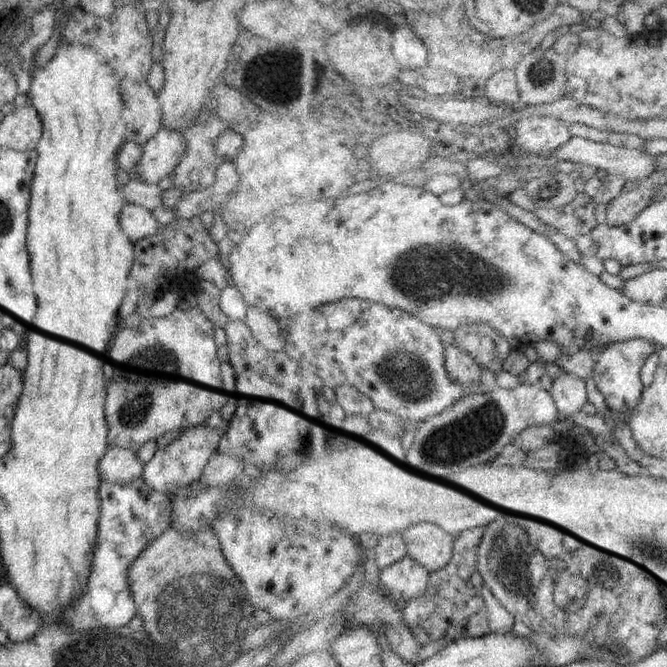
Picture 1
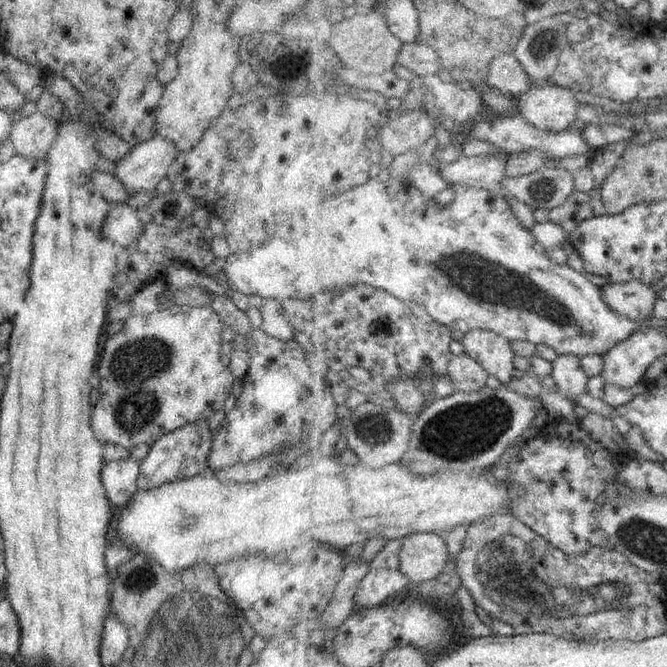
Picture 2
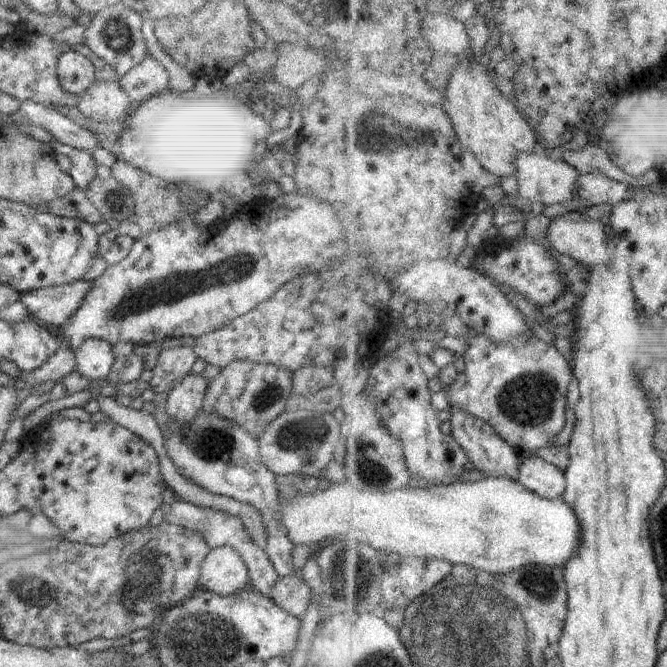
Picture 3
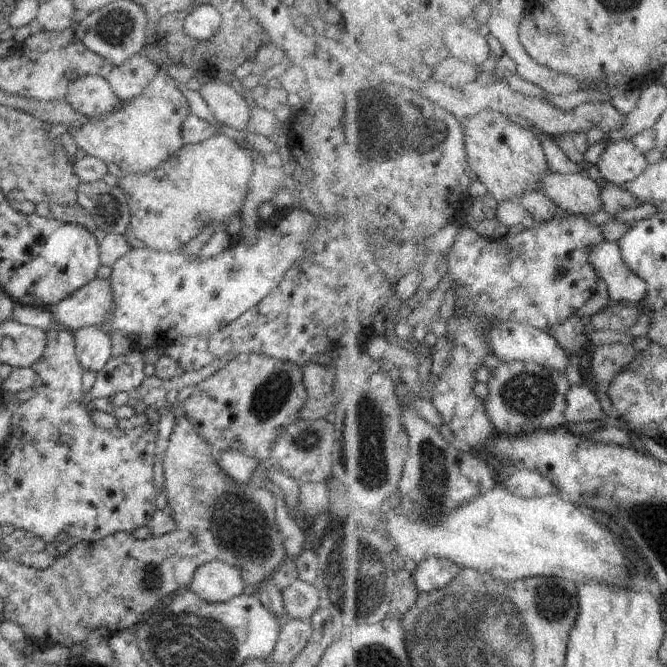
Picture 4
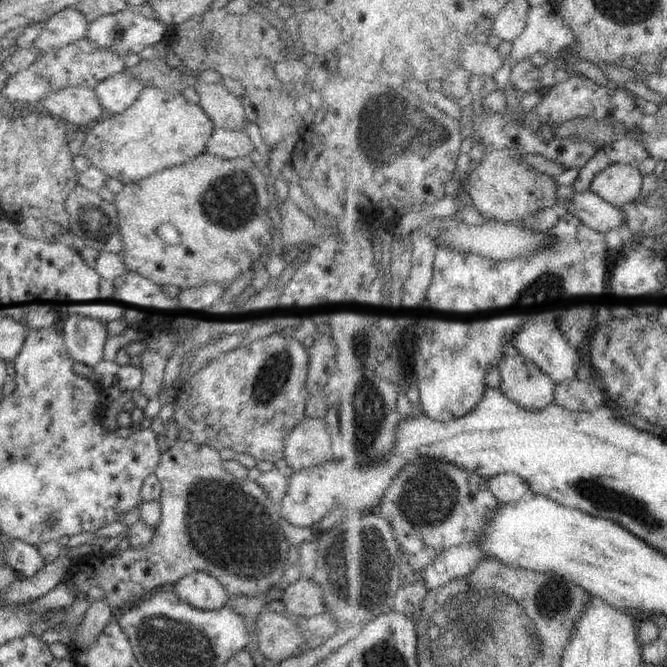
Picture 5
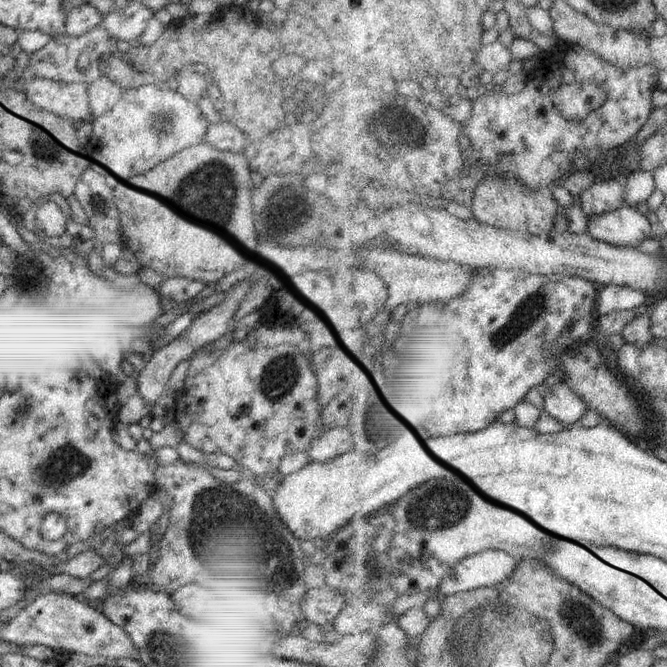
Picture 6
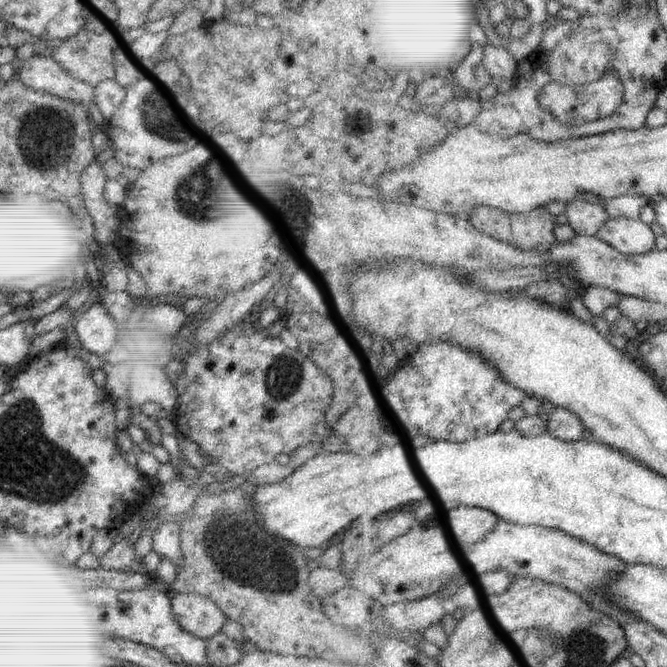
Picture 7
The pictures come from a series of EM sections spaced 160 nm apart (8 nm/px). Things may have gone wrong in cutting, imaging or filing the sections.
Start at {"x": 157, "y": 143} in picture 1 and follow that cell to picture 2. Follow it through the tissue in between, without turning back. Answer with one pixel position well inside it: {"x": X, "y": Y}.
{"x": 148, "y": 163}

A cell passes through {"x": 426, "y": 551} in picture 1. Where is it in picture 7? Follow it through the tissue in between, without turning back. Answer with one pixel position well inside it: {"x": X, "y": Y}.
{"x": 198, "y": 616}

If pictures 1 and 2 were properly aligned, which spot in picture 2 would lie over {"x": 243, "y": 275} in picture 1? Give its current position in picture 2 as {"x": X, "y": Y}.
{"x": 254, "y": 275}

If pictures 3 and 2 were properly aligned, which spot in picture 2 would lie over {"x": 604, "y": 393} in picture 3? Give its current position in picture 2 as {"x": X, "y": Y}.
{"x": 53, "y": 397}

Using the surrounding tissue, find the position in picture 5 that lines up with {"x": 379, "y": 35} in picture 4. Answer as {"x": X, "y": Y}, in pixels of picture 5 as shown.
{"x": 381, "y": 46}

